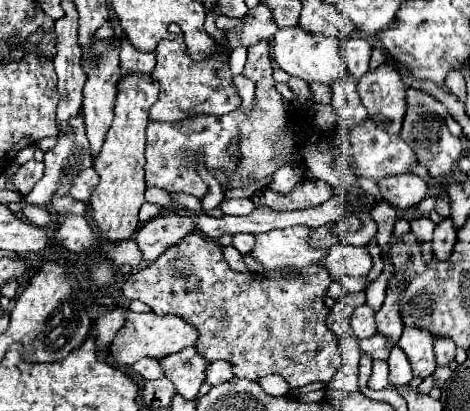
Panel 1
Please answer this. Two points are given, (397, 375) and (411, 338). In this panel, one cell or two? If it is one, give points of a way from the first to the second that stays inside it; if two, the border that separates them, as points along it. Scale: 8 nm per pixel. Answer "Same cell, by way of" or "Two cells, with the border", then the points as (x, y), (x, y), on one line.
Two cells, with the border (396, 343), (403, 349), (403, 352), (409, 359), (411, 368), (413, 369), (414, 376)

